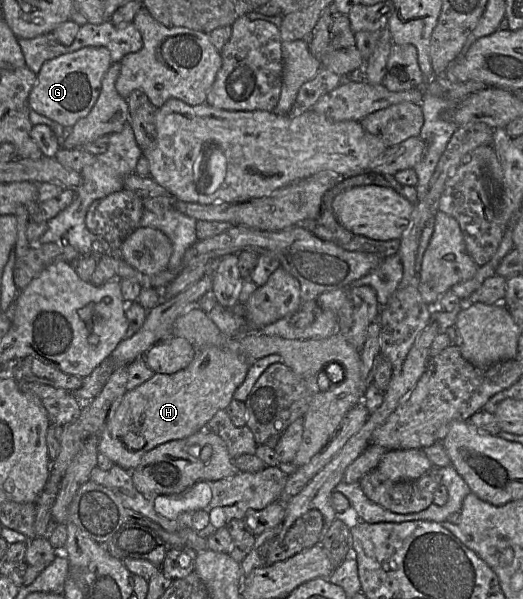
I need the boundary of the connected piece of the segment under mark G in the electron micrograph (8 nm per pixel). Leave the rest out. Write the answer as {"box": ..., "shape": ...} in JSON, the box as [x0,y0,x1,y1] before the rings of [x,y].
{"box":[29,46,112,129],"shape":[[[102,46],[84,47],[46,61],[36,75],[36,83],[29,94],[30,109],[57,122],[65,129],[70,129],[79,119],[87,116],[96,103],[100,94],[102,79],[112,63],[110,51]]]}

